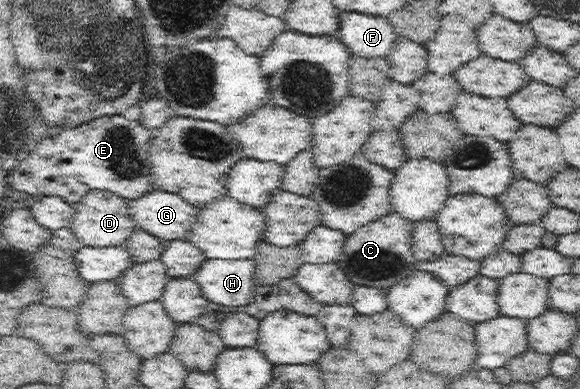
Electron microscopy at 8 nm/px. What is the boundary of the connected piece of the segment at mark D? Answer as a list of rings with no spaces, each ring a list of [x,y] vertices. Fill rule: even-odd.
[[[110,190],[90,191],[76,205],[73,221],[74,233],[85,247],[124,246],[138,230],[136,221],[130,214],[130,201]]]

